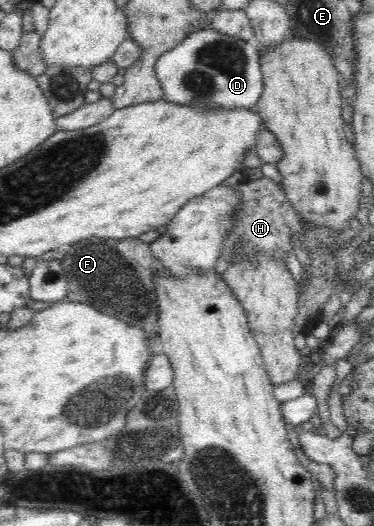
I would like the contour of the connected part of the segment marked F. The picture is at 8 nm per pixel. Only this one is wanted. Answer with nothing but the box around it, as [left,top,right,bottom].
[61,237,166,340]

